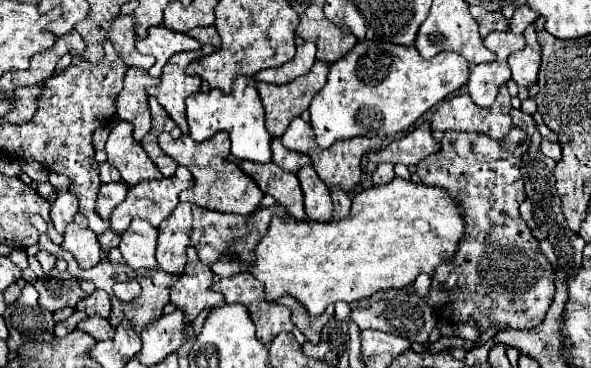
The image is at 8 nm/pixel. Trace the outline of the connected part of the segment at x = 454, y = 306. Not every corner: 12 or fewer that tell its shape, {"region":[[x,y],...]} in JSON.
{"region":[[444,133],[416,165],[466,219],[426,303],[532,329],[554,267],[518,213],[530,137]]}

